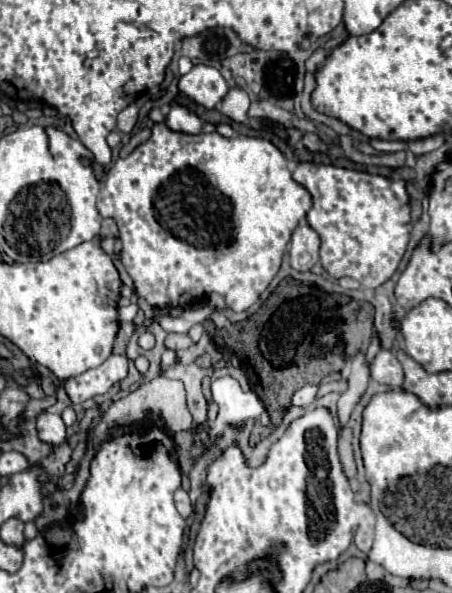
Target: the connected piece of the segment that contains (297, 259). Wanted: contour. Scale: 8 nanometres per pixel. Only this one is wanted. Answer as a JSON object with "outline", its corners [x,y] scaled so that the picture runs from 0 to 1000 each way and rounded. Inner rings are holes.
{"outline":[[[664,376],[650,386],[646,410],[642,410],[642,447],[646,447],[646,454],[686,457],[704,444],[704,417],[708,417],[704,393],[686,379]]]}

